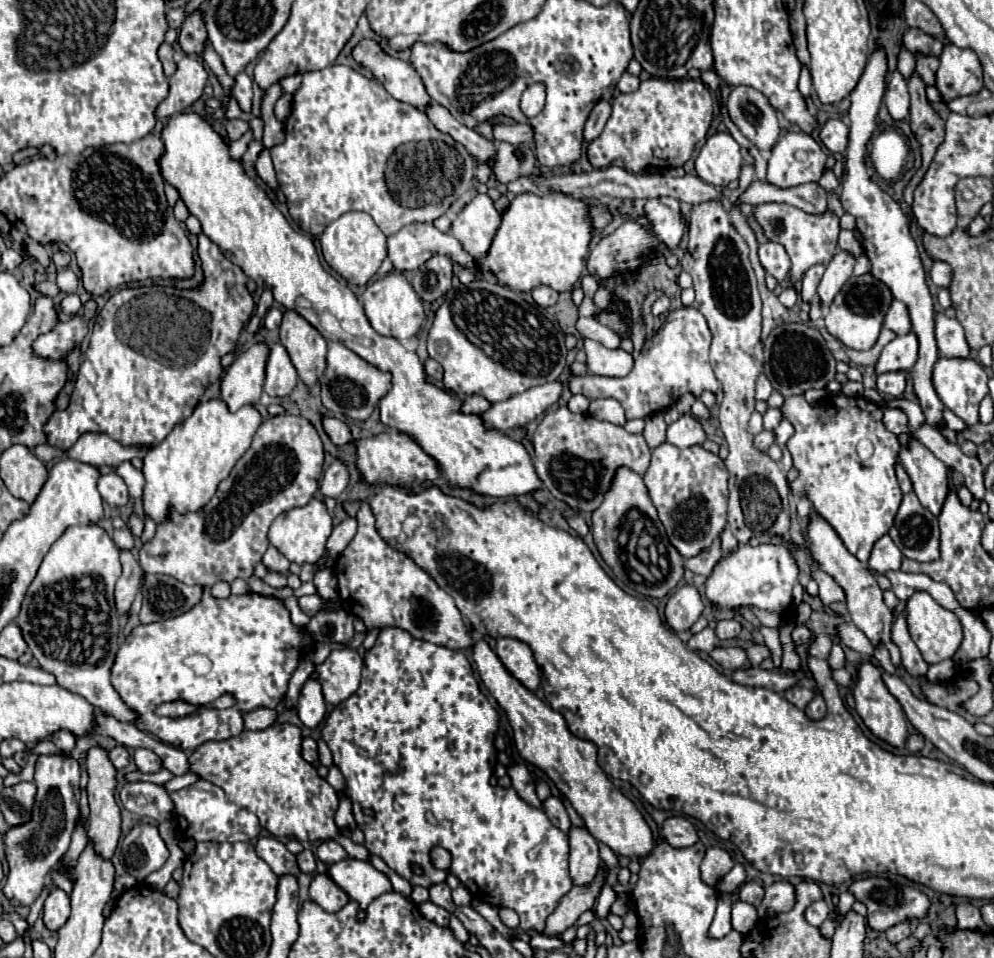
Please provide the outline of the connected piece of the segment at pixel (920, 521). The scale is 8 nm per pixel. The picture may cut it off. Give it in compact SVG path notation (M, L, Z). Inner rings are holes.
M915 493L903 495L895 523L889 531L901 553L915 561L939 559L939 523L937 517L925 509Z

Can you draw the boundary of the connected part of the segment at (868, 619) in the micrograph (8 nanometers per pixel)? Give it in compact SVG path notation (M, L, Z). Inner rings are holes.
M815 511L809 513L809 525L807 525L803 537L807 539L807 551L809 551L811 559L843 587L843 591L847 595L847 609L849 609L851 621L871 639L873 645L877 645L879 641L883 641L887 645L889 653L891 653L893 665L895 667L901 665L899 649L891 643L891 619L893 619L893 613L883 603L883 591L879 589L879 585L877 585L871 569L865 567L855 555L851 555L847 551L847 547L843 545L841 537L837 535L837 531L821 515L817 515Z

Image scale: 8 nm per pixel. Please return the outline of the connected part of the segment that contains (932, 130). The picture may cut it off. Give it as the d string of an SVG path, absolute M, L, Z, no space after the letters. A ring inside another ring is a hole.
M913 71L913 75L907 79L907 87L909 87L909 95L911 95L911 131L915 133L917 141L921 143L921 157L923 157L921 169L911 177L911 181L907 183L907 187L903 191L905 203L911 205L915 187L921 183L925 171L929 169L929 163L933 161L937 147L945 139L945 121L929 105L927 97L925 97L925 83L917 75L917 71Z

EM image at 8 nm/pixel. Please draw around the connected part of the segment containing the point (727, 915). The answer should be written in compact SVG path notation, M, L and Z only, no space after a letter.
M721 895L719 897L719 905L715 911L715 919L709 927L709 937L711 939L721 939L731 931L731 895Z

